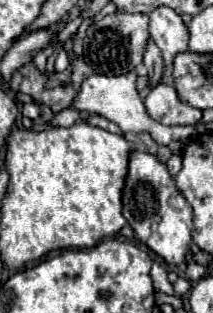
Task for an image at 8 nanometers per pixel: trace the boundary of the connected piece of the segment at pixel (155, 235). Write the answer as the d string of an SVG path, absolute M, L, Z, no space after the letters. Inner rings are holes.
M132 152L130 154L130 170L124 186L124 218L132 226L134 234L140 242L144 242L150 250L154 250L166 264L176 266L184 260L190 248L190 226L192 226L192 206L178 192L174 178L170 176L166 164L158 160L158 156L148 152Z

